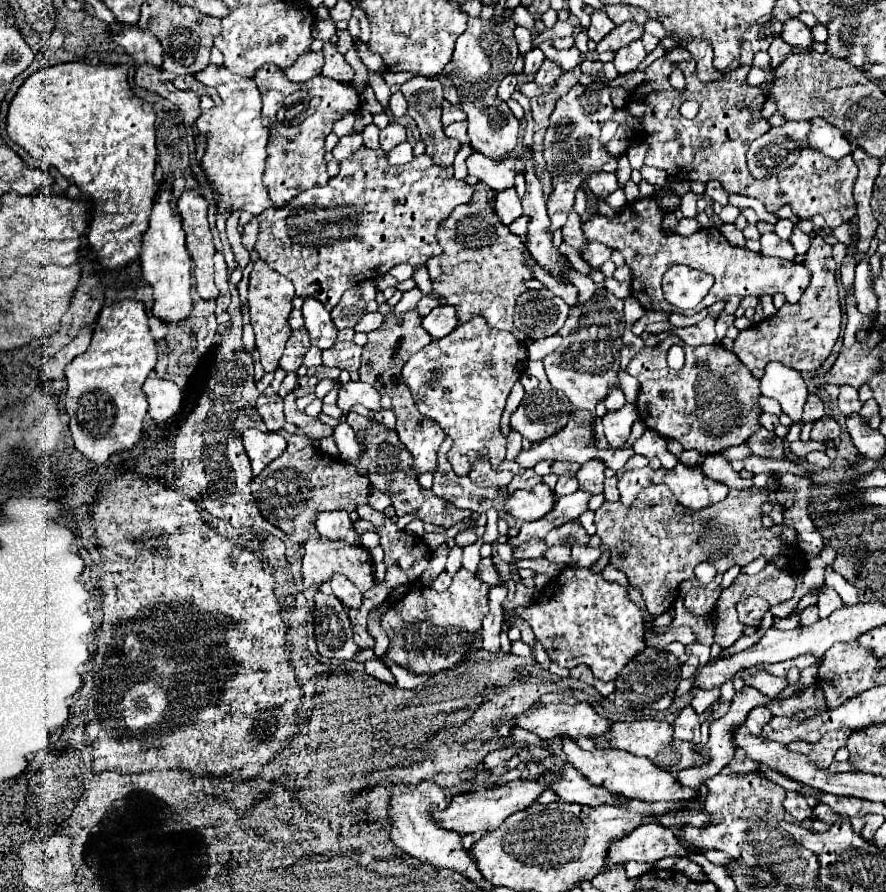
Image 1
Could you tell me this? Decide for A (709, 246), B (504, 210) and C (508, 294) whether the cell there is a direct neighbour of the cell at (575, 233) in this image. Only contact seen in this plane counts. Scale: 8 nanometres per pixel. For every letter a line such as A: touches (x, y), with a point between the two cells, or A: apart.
A: touches (583, 233)
B: apart
C: apart

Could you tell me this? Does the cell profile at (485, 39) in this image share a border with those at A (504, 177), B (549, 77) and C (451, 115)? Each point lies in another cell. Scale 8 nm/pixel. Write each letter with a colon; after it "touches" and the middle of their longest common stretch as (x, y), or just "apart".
A: touches (490, 157)
B: apart
C: touches (457, 107)

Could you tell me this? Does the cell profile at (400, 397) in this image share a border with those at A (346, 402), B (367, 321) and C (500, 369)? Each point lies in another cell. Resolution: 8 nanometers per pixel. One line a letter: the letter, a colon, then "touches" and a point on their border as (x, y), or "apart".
A: touches (370, 385)
B: touches (376, 328)
C: touches (411, 393)

